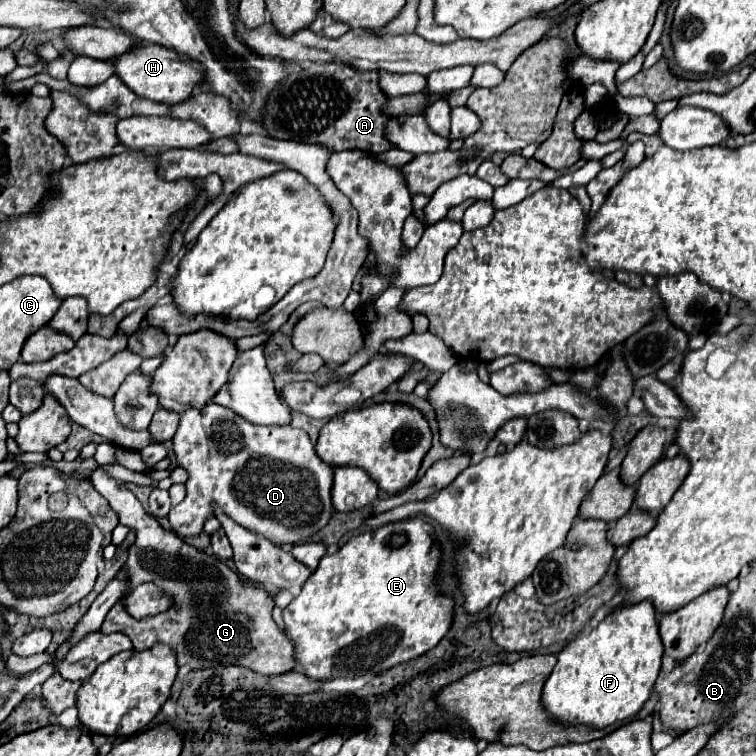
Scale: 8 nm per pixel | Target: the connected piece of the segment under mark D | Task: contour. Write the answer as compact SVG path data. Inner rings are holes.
M210 401L204 409L188 409L182 415L180 427L172 439L172 451L176 455L178 467L188 471L188 481L184 483L186 497L168 513L172 531L182 539L200 535L204 521L214 517L216 507L220 507L242 527L254 531L256 535L264 535L276 545L308 541L332 519L332 467L318 459L314 445L304 429L294 429L290 425L258 427L244 421L234 411Z

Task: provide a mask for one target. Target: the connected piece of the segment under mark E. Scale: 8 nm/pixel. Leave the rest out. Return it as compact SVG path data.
M414 517L414 519L406 519L406 521L396 521L396 523L388 523L388 525L382 525L374 531L368 531L368 533L362 533L362 535L356 535L352 537L338 553L334 555L324 555L316 567L316 571L308 577L308 581L302 585L302 591L298 597L292 599L292 603L282 611L282 619L284 619L284 625L286 625L286 635L290 637L292 645L294 645L294 669L302 671L304 675L308 675L308 679L318 679L318 681L330 681L330 679L336 679L336 677L344 677L344 679L354 679L362 673L368 673L368 671L388 671L400 663L406 663L406 661L412 661L420 655L424 655L426 651L434 649L438 645L438 641L448 633L450 629L450 623L452 623L452 599L448 597L442 597L434 585L434 575L438 571L438 561L440 561L440 547L438 547L438 541L434 537L434 529L432 525L428 525L426 521Z

